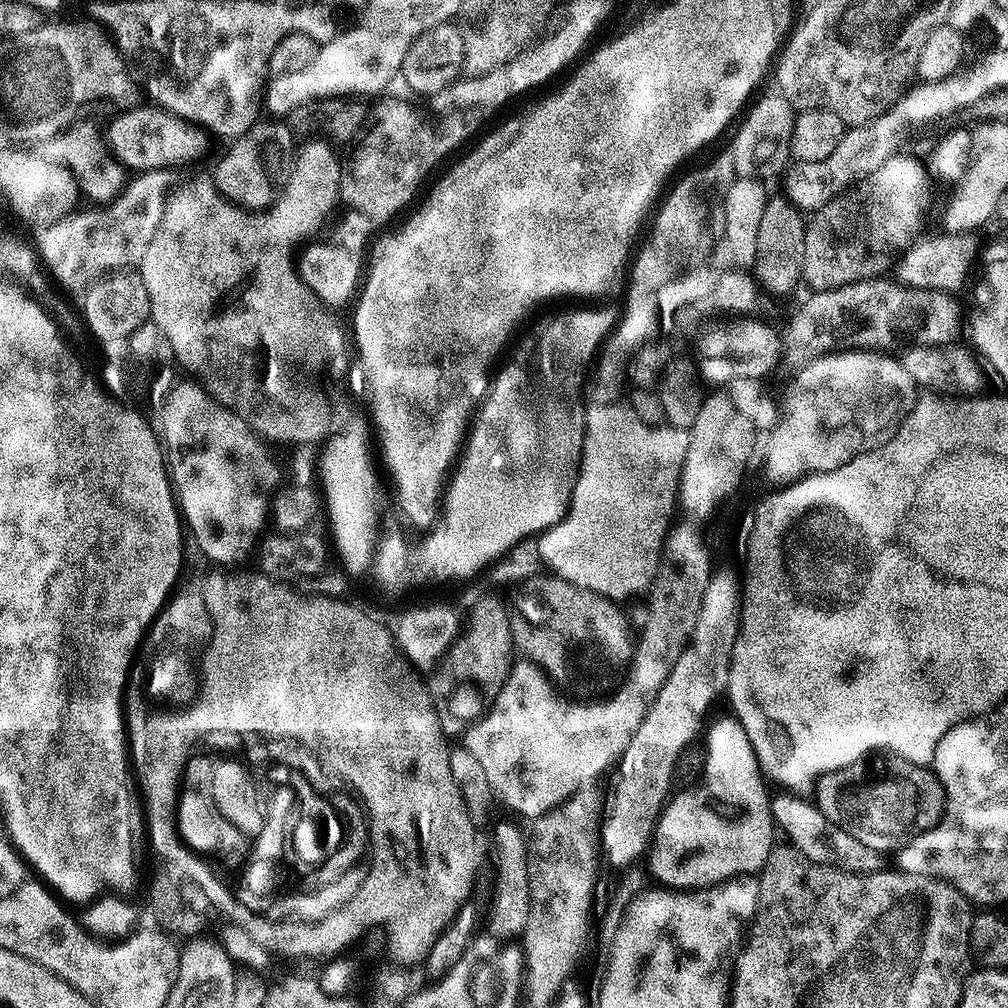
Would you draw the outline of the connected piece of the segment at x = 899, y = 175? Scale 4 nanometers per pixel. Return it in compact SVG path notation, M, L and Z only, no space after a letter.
M893 154L886 162L857 179L847 190L819 205L804 225L804 246L800 253L800 275L816 292L832 292L856 284L867 276L880 276L894 261L921 239L920 231L932 208L932 186L923 166L912 156Z

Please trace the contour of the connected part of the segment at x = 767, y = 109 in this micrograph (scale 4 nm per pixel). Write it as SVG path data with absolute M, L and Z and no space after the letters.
M779 94L764 96L756 105L754 104L743 113L744 121L741 122L740 129L732 140L730 151L734 170L739 179L764 182L767 181L767 176L779 177L785 171L784 163L789 163L790 130L796 121L796 112Z

